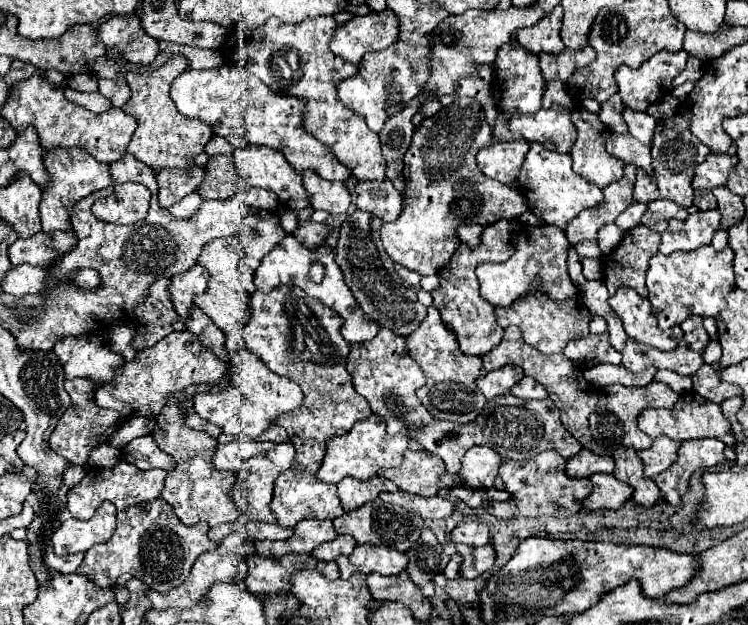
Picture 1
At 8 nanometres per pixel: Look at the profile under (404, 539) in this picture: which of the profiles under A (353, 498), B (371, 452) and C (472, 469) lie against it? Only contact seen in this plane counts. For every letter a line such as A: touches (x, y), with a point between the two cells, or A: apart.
A: touches (360, 505)
B: apart
C: apart

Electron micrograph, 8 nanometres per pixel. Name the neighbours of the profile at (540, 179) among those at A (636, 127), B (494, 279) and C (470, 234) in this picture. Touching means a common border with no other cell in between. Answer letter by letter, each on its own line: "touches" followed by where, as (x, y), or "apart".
A: apart
B: touches (555, 226)
C: apart

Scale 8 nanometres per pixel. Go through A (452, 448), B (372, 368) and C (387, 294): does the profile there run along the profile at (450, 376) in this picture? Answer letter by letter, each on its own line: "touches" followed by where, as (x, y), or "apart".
A: touches (465, 422)
B: touches (423, 384)
C: touches (418, 325)

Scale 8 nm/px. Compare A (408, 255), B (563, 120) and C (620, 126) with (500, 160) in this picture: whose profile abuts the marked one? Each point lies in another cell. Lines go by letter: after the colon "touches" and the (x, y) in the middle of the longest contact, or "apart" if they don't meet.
A: touches (483, 172)
B: touches (524, 138)
C: apart

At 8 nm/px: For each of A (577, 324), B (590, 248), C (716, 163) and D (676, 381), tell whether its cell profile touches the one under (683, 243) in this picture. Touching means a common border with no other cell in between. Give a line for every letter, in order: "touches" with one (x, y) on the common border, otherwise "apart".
A: apart
B: apart
C: touches (707, 210)
D: apart

